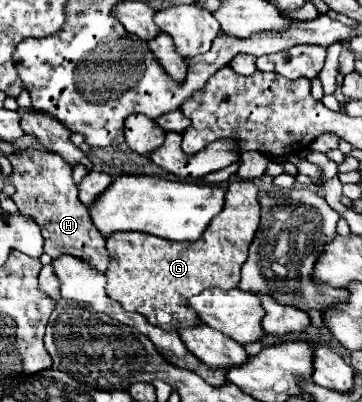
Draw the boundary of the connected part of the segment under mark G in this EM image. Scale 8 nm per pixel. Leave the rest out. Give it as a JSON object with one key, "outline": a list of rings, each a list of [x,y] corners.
{"outline":[[[232,182],[226,192],[224,210],[210,222],[200,242],[164,242],[152,234],[116,232],[106,238],[110,266],[106,272],[106,292],[120,302],[124,310],[138,312],[154,326],[168,330],[184,330],[200,324],[196,310],[188,306],[188,298],[206,288],[236,288],[240,282],[240,266],[248,258],[248,246],[260,224],[258,188],[252,182]]]}

